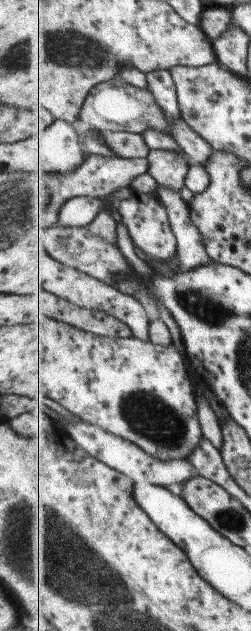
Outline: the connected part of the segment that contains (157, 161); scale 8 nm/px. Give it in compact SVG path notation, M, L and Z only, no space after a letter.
M151 149L149 159L149 173L158 181L159 186L172 188L179 192L186 185L192 164L189 156L180 152Z

